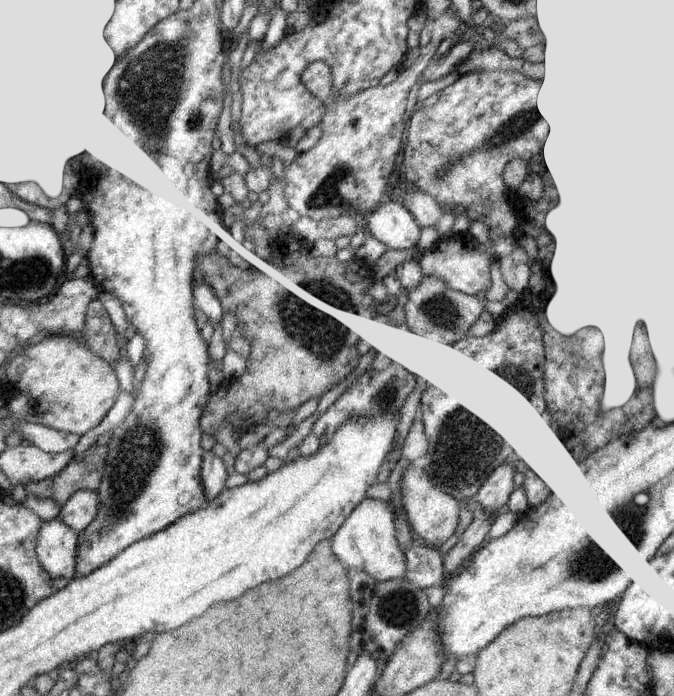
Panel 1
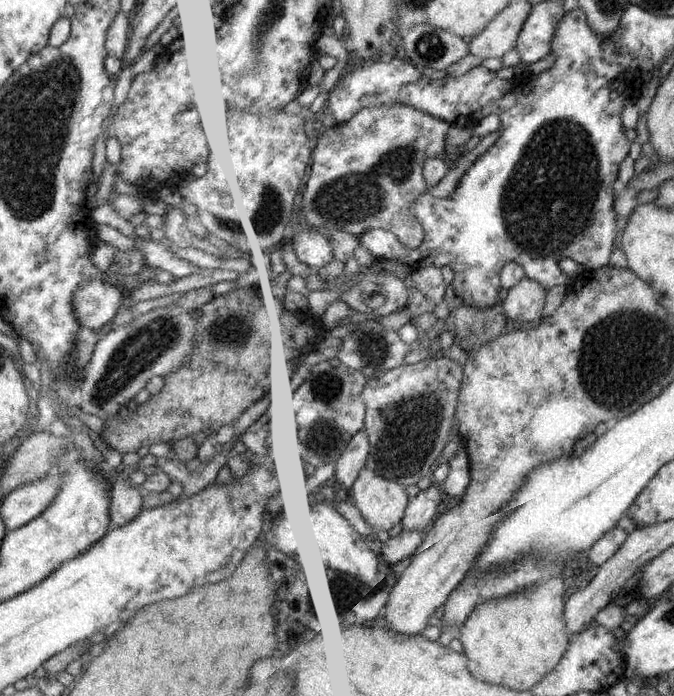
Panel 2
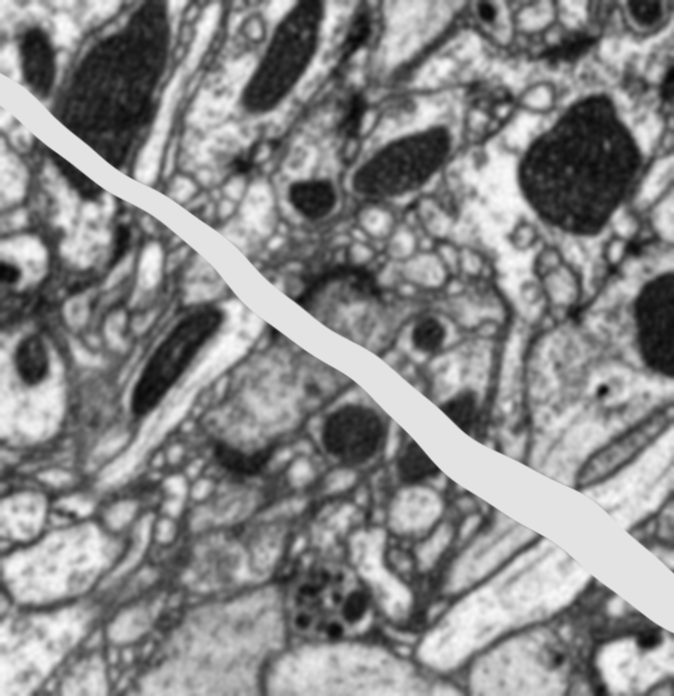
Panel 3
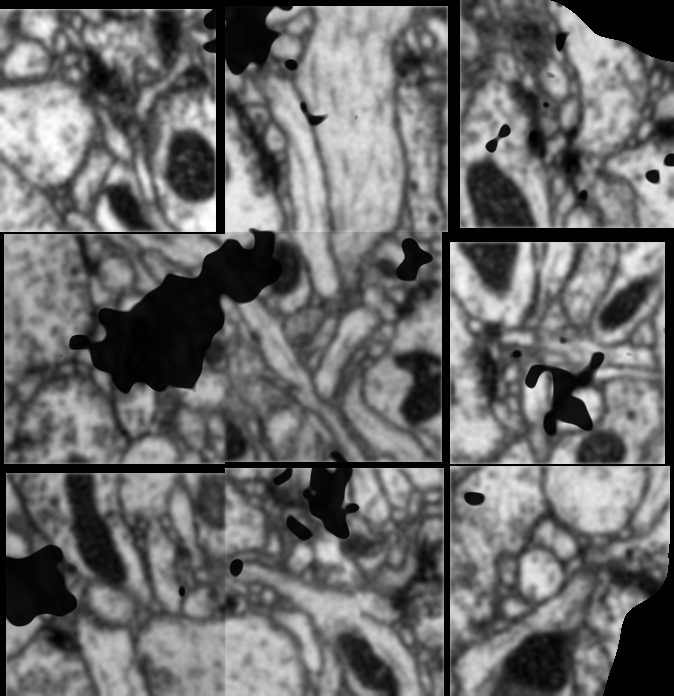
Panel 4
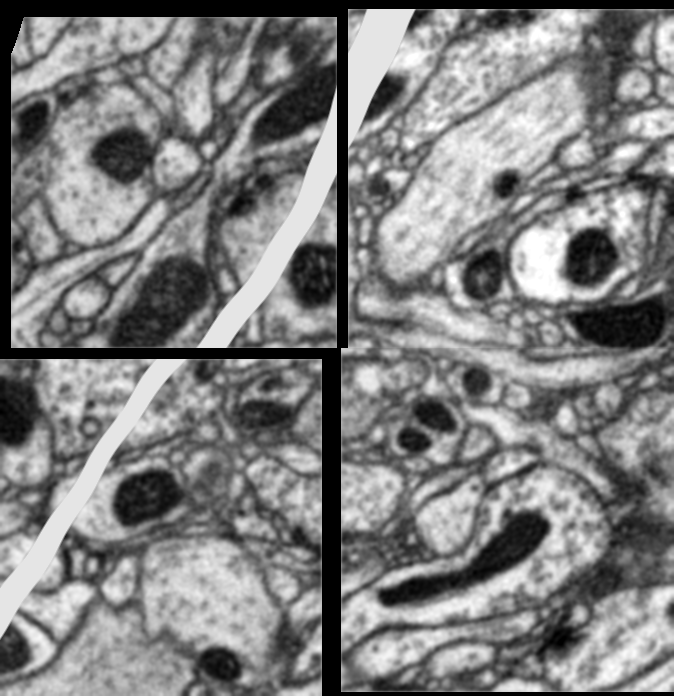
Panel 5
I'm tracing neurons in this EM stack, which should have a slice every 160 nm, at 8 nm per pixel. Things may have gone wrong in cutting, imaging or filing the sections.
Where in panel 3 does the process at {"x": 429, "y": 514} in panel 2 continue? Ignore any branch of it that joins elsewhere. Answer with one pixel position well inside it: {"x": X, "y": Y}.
{"x": 429, "y": 555}

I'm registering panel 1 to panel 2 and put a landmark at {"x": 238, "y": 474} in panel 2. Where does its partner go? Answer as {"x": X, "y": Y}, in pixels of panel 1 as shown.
{"x": 314, "y": 475}

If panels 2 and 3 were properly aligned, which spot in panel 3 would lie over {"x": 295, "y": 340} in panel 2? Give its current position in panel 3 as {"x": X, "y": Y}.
{"x": 349, "y": 312}

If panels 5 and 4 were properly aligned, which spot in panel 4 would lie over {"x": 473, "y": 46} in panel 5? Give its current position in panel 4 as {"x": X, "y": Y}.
{"x": 464, "y": 119}

